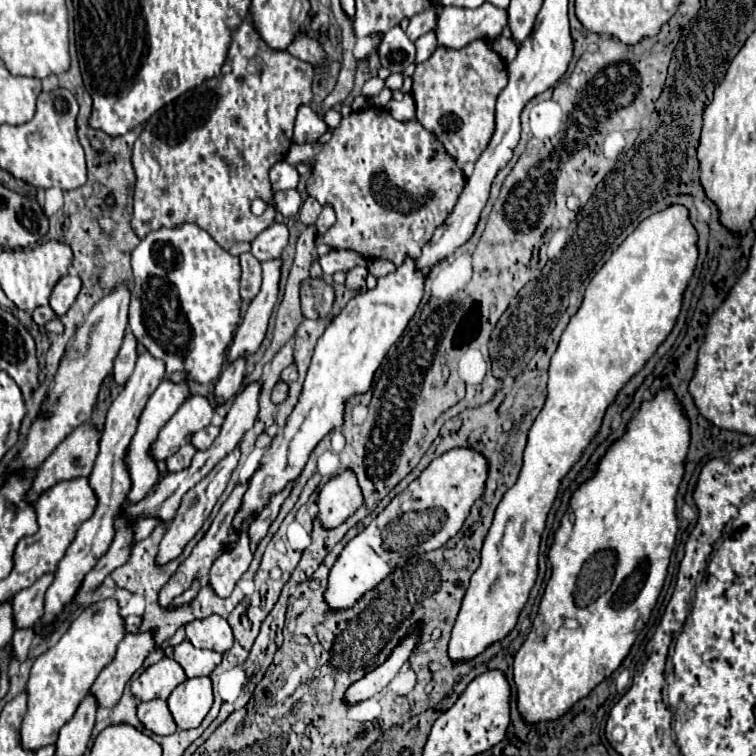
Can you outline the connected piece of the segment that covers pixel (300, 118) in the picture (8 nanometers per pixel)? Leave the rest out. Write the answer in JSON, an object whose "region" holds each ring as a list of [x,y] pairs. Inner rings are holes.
{"region":[[[300,105],[294,123],[294,141],[296,143],[316,141],[324,133],[326,133],[326,123],[308,105]]]}

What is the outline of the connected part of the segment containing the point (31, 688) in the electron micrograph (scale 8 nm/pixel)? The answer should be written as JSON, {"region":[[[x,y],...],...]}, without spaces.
{"region":[[[102,599],[88,605],[64,633],[64,637],[44,651],[30,669],[28,679],[28,709],[22,719],[22,745],[24,749],[38,751],[44,745],[54,745],[58,731],[66,725],[80,701],[90,691],[102,667],[106,667],[118,649],[118,643],[124,639],[126,627],[120,615],[116,599]]]}

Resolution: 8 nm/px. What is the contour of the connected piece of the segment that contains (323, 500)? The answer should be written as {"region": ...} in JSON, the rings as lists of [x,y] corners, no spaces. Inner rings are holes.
{"region":[[[344,469],[340,475],[332,477],[318,495],[318,507],[320,507],[320,521],[326,529],[332,529],[340,525],[340,521],[346,521],[356,509],[362,505],[362,491],[356,481],[354,471]]]}

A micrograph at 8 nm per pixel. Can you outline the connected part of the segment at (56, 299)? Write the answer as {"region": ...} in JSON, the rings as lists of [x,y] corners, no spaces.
{"region":[[[72,271],[56,283],[56,287],[50,295],[50,307],[54,309],[54,313],[58,317],[62,317],[72,307],[78,293],[80,293],[80,277]]]}

